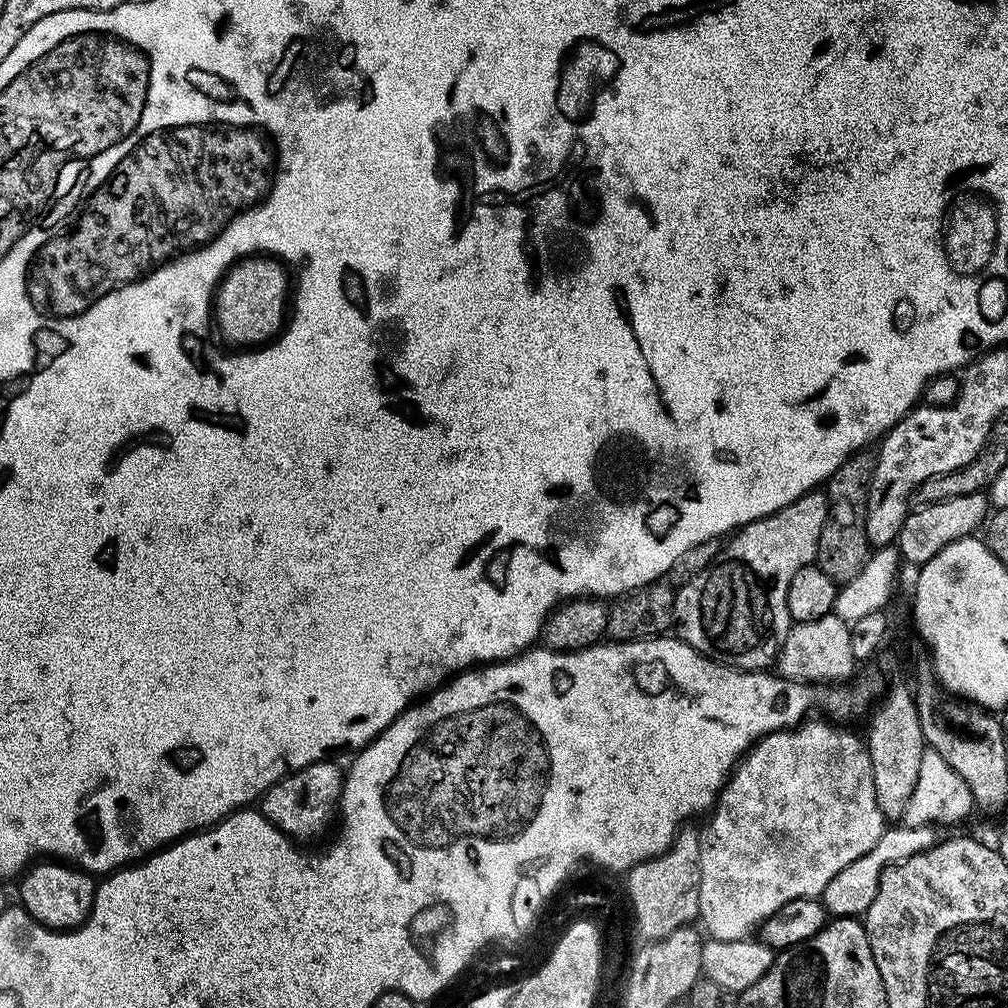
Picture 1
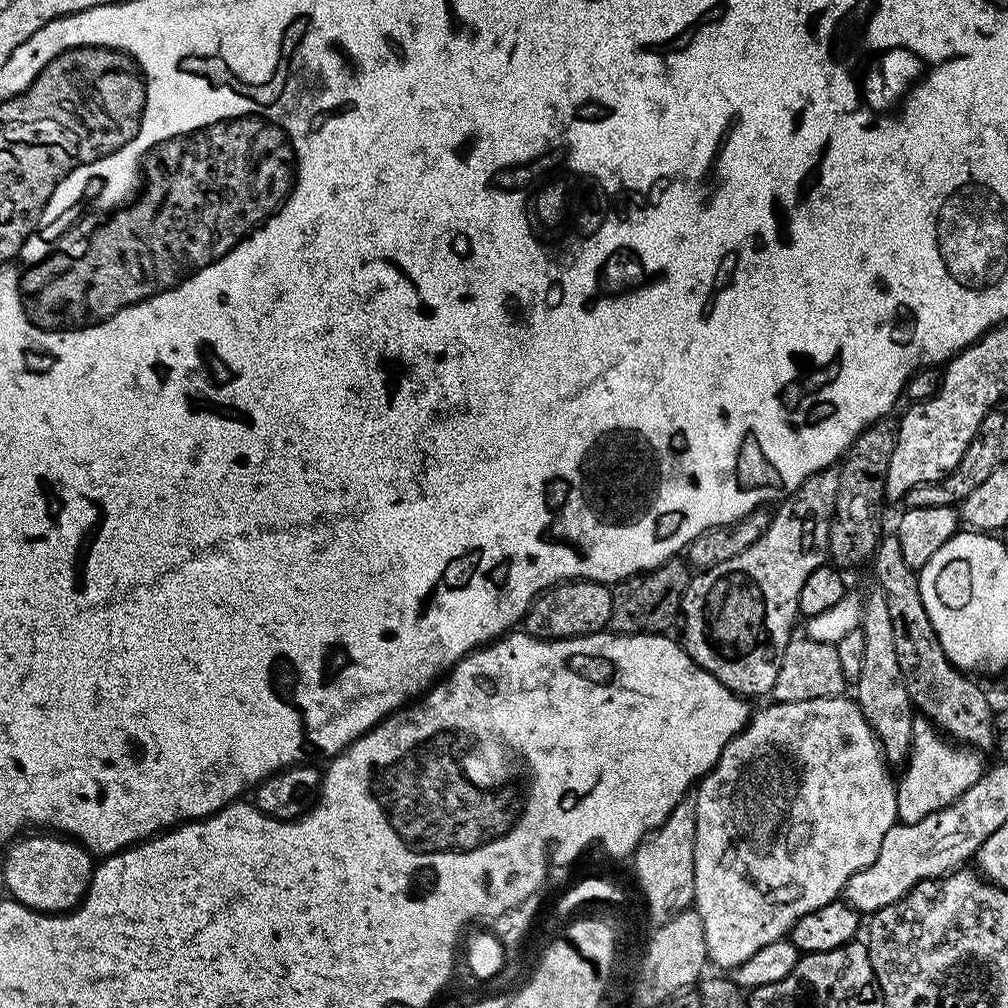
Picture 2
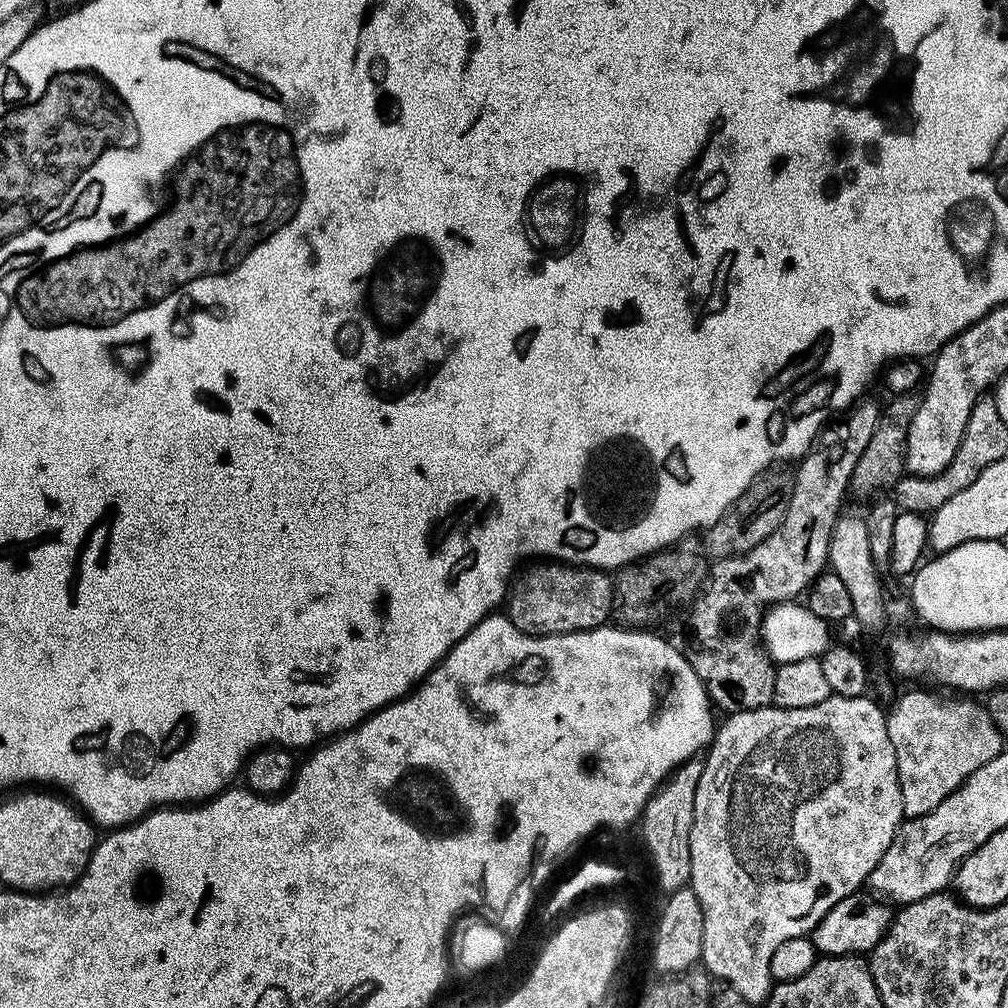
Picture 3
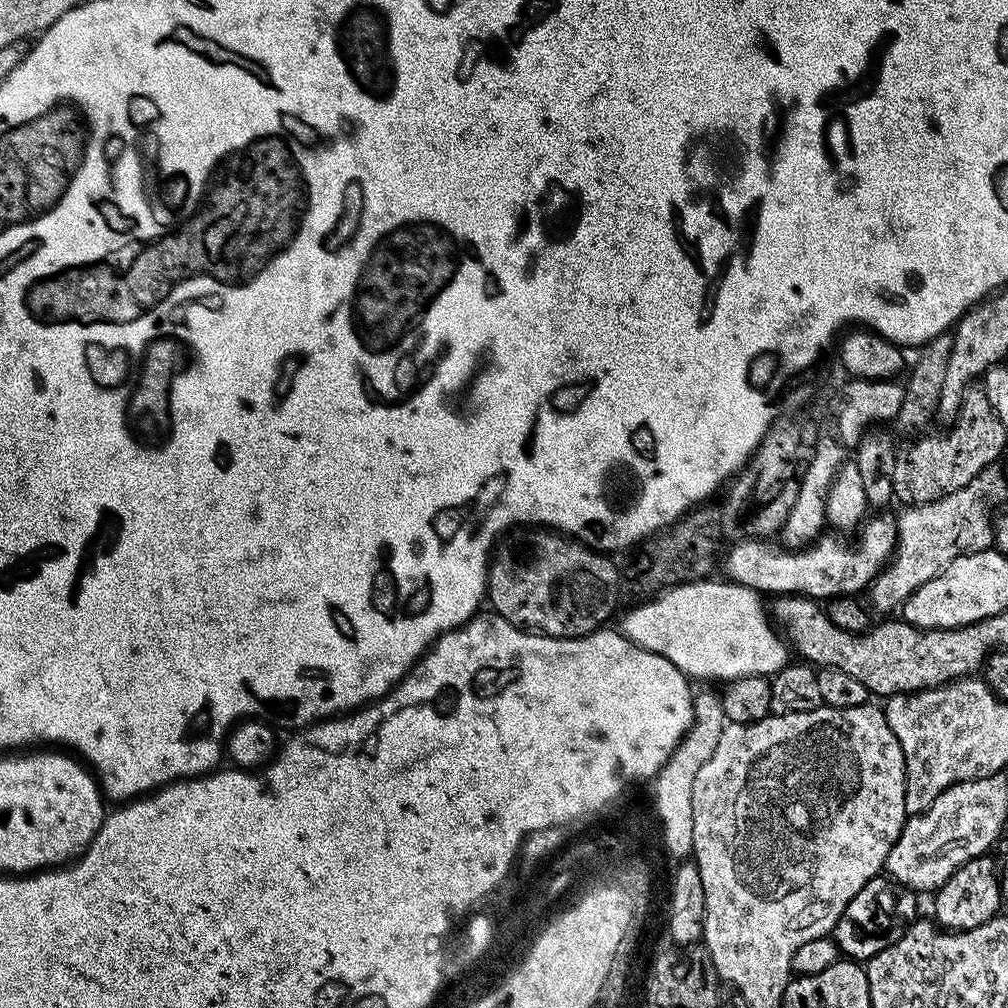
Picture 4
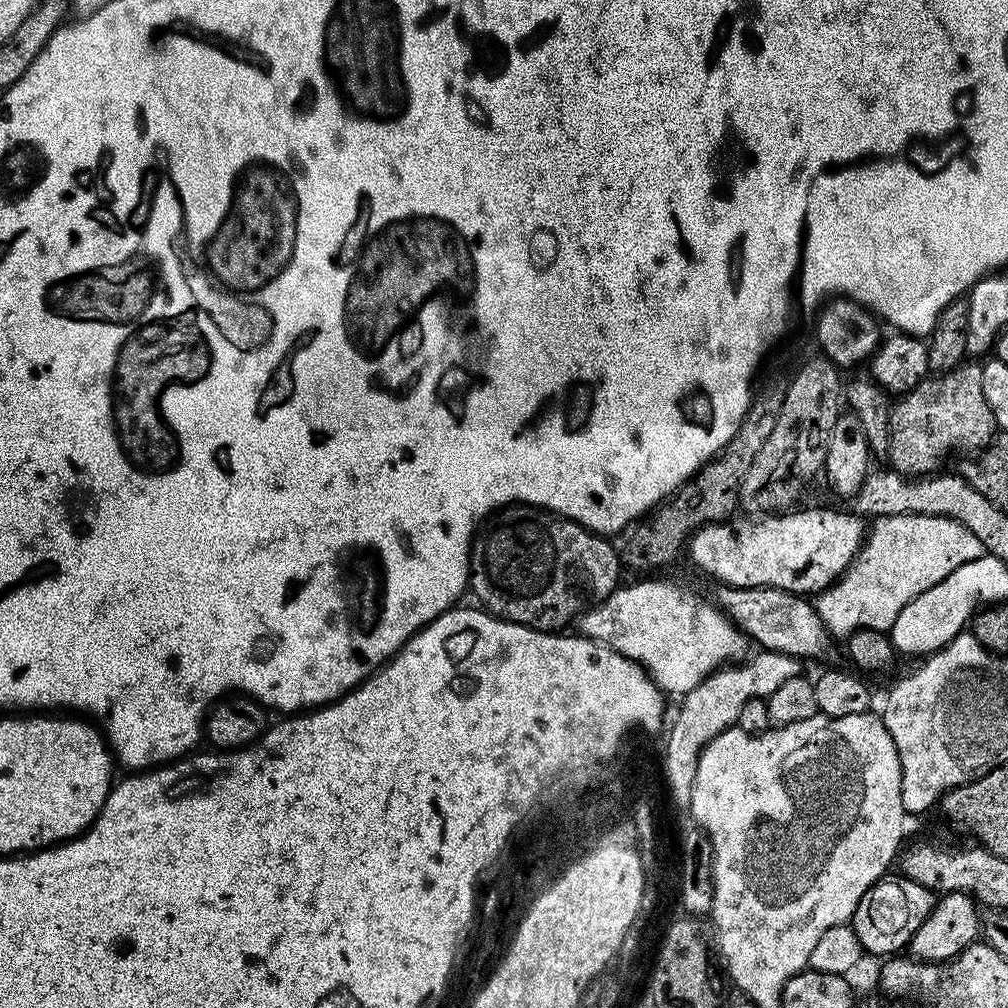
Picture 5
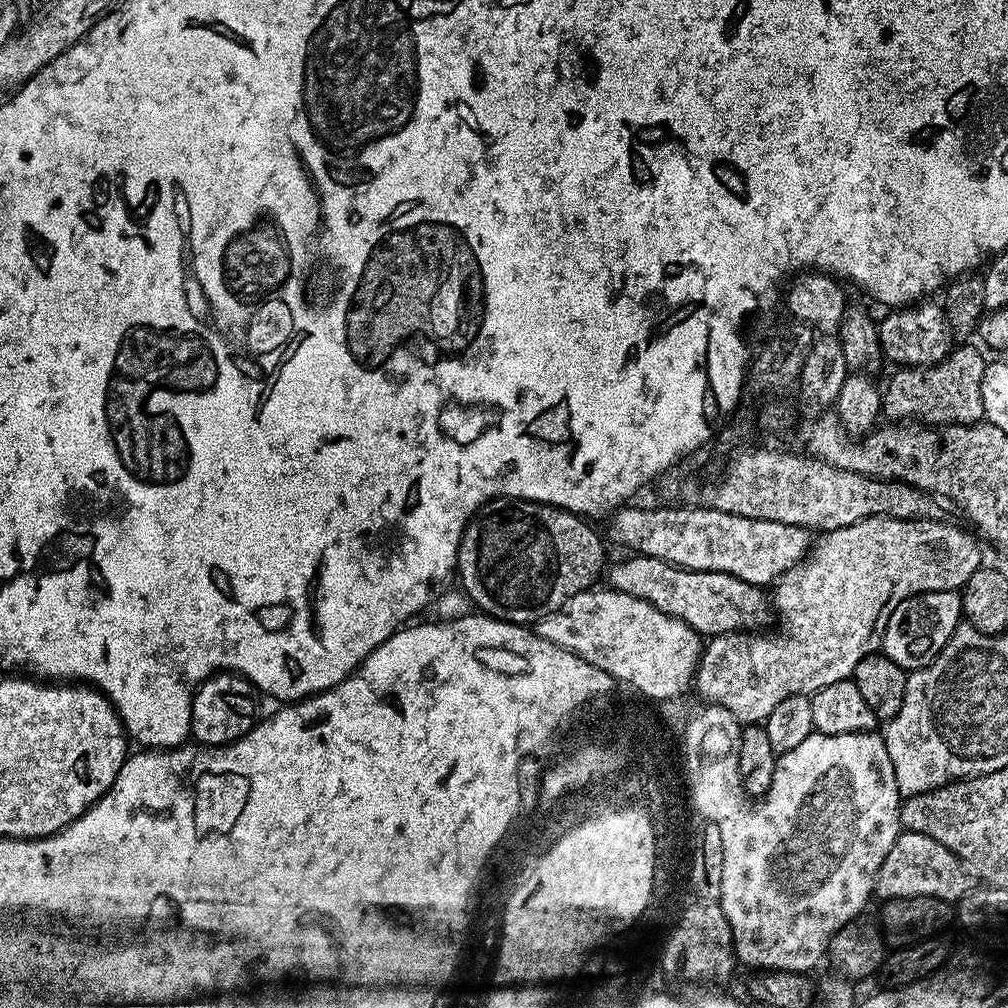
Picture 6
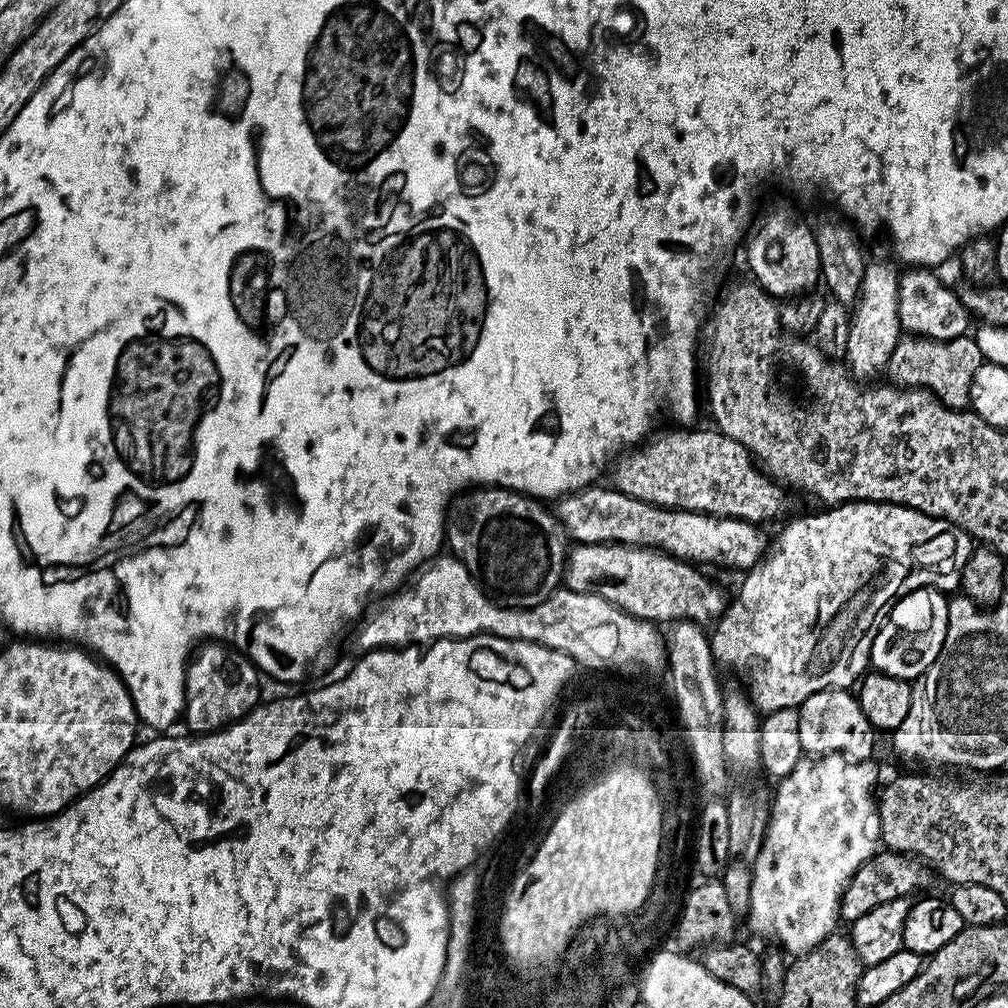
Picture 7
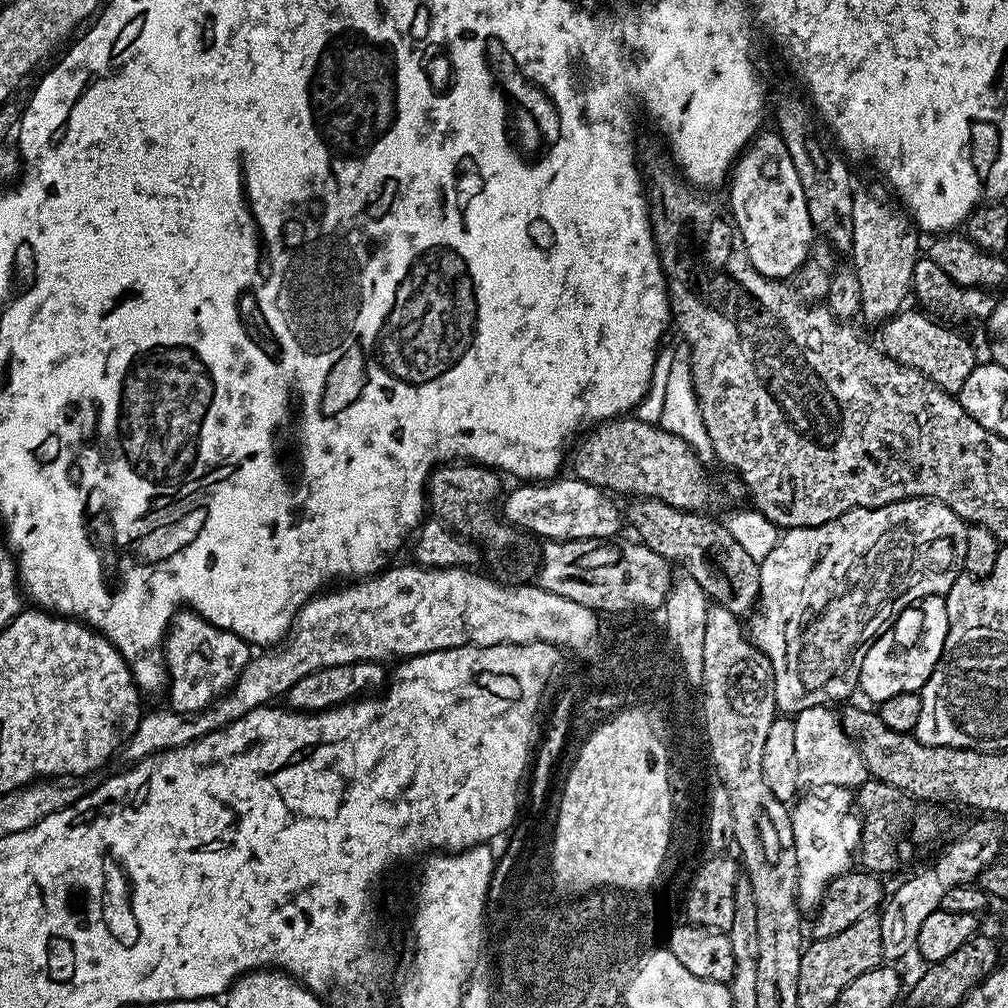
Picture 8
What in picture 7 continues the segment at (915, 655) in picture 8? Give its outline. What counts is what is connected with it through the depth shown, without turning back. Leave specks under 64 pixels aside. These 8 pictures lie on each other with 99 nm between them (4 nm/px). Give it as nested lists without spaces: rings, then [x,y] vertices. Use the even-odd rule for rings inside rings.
[[[919,588],[897,600],[872,643],[871,667],[883,676],[909,682],[919,680],[942,650],[948,625],[948,601],[949,597],[938,588]]]

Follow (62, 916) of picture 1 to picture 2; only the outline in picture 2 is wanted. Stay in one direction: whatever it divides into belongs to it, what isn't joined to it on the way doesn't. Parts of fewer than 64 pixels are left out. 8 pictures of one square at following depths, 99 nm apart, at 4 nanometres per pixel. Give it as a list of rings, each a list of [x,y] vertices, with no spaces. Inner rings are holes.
[[[24,834],[7,845],[2,870],[6,874],[7,895],[35,912],[67,914],[80,907],[92,881],[94,857],[87,848],[63,834]]]

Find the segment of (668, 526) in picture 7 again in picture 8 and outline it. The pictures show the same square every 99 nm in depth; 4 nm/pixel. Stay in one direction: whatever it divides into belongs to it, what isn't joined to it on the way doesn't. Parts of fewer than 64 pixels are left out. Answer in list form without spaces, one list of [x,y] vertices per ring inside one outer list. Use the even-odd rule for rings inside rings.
[[[553,479],[551,482],[524,482],[508,497],[505,495],[502,516],[507,523],[531,534],[545,536],[548,542],[558,540],[607,541],[622,524],[622,508],[615,504],[613,497],[603,488],[596,488],[584,480]]]

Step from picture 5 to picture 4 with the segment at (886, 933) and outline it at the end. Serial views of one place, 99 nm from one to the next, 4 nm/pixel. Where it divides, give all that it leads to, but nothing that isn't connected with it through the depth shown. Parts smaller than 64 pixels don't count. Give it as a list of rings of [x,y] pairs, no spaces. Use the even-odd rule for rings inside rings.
[[[887,875],[876,876],[846,906],[846,910],[838,918],[834,929],[836,947],[845,957],[857,962],[866,962],[874,954],[886,950],[908,929],[908,925],[917,919],[916,912],[917,893],[905,884],[893,882]]]

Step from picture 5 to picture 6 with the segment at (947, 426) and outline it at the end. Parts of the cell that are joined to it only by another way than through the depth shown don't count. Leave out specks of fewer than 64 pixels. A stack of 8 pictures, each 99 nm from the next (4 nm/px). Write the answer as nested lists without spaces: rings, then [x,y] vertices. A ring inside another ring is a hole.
[[[968,346],[953,347],[946,359],[928,368],[897,367],[892,381],[882,388],[883,415],[889,416],[892,422],[919,422],[924,426],[981,423],[984,420],[982,374],[986,357],[979,347],[964,347]]]

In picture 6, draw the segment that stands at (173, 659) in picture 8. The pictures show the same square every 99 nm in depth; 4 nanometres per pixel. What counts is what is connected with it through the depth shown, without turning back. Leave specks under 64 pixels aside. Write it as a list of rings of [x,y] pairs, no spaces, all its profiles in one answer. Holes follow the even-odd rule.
[[[222,672],[204,681],[196,689],[196,697],[192,700],[190,714],[190,736],[198,744],[232,744],[241,740],[258,722],[256,711],[260,708],[261,693],[245,676],[237,676],[231,672]]]

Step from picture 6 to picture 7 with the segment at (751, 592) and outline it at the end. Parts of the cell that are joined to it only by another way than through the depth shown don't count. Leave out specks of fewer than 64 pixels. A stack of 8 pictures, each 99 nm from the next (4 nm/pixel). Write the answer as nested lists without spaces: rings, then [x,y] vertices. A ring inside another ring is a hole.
[[[577,543],[566,557],[562,580],[576,592],[593,592],[640,620],[694,620],[704,626],[707,620],[715,622],[724,615],[726,599],[723,590],[696,568],[699,567],[643,546]]]

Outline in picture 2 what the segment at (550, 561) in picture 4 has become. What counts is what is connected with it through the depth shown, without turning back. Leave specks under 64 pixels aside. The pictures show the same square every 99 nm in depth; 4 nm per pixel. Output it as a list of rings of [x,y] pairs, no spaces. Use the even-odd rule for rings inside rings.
[[[565,580],[537,596],[524,615],[522,628],[538,640],[569,640],[605,631],[611,625],[613,610],[609,585],[599,584],[596,580]]]

